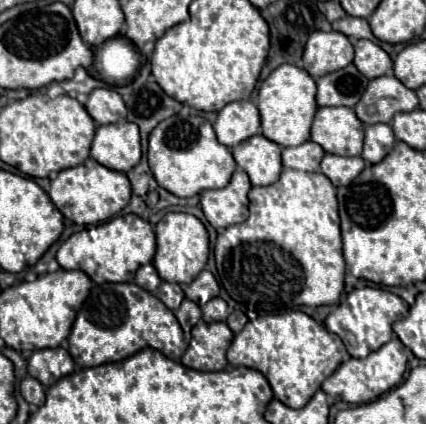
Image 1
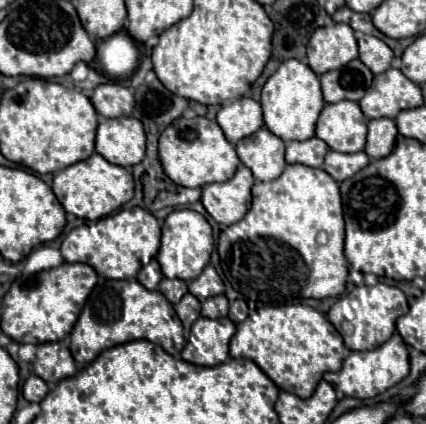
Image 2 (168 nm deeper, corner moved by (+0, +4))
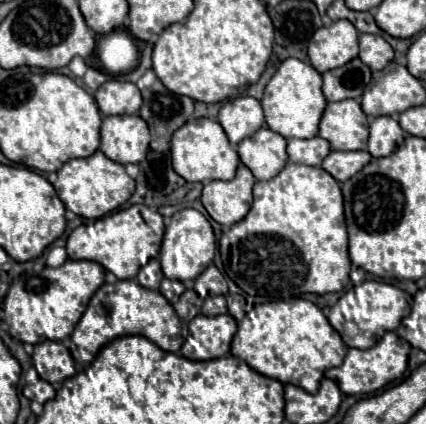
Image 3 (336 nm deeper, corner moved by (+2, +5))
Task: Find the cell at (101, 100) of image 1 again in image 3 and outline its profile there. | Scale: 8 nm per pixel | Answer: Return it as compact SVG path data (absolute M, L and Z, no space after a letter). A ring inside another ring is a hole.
M110 80L104 82L96 94L94 100L104 116L108 114L136 114L142 106L142 96L136 84L122 82L122 80Z

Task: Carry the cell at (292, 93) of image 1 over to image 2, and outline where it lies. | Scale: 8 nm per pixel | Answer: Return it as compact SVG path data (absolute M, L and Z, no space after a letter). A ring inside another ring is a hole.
M298 59L282 61L276 73L266 81L260 105L264 111L264 123L274 135L278 135L284 141L306 141L314 137L316 121L324 107L320 79L314 71L310 71L308 65L300 63Z

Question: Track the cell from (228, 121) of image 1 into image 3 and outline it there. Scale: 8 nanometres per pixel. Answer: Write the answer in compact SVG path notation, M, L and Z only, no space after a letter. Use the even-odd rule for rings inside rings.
M238 96L228 100L218 114L218 122L224 128L228 140L238 144L242 138L252 136L264 124L264 112L256 98Z

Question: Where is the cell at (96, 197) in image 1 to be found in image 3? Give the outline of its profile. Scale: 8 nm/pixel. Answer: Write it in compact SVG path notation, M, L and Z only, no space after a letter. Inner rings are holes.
M98 150L90 158L68 160L56 172L54 188L56 188L60 200L64 202L64 206L68 210L72 210L74 214L78 214L82 218L96 220L96 218L102 218L104 214L116 210L116 208L120 208L132 196L132 192L134 192L134 180L128 176L128 172L124 170L122 164L112 162L110 158L106 158Z

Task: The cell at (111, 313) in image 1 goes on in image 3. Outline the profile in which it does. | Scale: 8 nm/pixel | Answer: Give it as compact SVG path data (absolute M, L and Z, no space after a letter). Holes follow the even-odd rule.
M118 280L114 284L102 284L90 298L84 316L76 324L70 338L74 346L74 360L90 362L102 346L128 334L144 336L166 352L178 352L184 344L184 338L180 336L180 318L160 292L140 286L136 280Z

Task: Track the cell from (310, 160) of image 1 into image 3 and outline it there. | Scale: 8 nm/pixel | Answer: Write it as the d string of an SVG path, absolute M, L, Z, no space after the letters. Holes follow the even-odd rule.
M320 136L308 140L298 140L298 138L288 140L288 158L290 162L296 164L320 166L320 162L328 156L328 152L330 152L330 144Z

